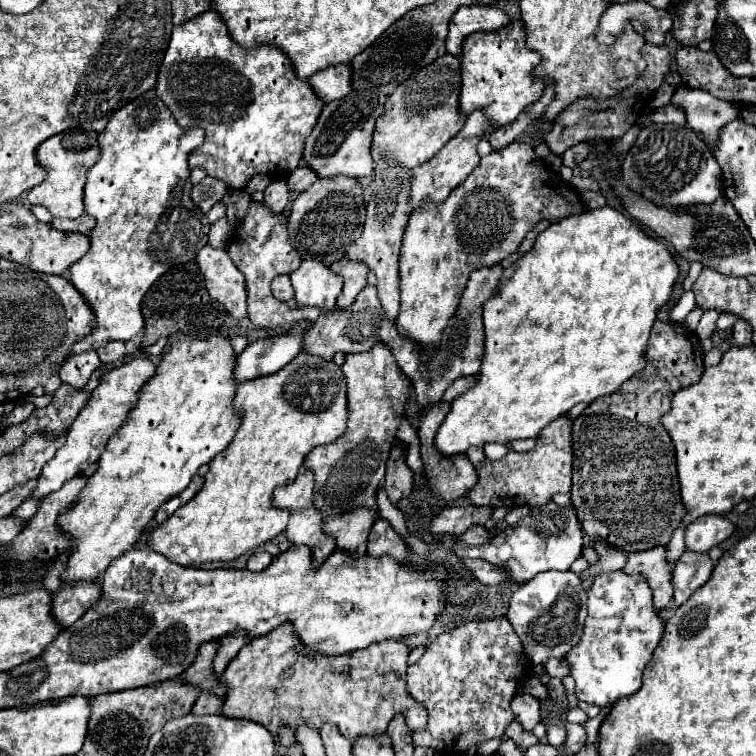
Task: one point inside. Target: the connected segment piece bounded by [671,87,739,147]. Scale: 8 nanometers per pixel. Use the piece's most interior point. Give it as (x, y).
(705, 113)

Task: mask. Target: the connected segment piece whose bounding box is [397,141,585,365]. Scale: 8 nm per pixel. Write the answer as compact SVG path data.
M515 141L503 151L495 151L481 159L475 171L441 203L425 203L415 209L409 217L403 247L399 257L399 281L401 281L401 311L397 317L397 331L421 345L423 363L431 361L431 355L439 351L443 329L447 327L451 315L455 315L461 293L467 287L469 275L485 265L497 265L501 259L513 255L523 243L525 235L541 221L557 223L559 219L583 213L585 203L579 191L567 185L561 175L545 165L545 161L535 153L535 147L527 141Z

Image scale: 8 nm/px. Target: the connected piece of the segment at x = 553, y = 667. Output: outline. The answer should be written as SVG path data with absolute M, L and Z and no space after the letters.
M549 659L547 663L543 663L543 667L545 667L545 673L551 675L551 677L561 679L561 677L569 675L569 665L567 665L565 659Z

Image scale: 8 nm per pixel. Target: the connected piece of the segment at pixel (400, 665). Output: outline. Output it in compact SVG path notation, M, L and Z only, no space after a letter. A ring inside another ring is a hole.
M289 623L247 643L219 679L227 685L221 715L231 719L251 719L267 727L275 737L275 743L279 743L283 725L297 731L299 723L311 723L311 727L319 731L319 725L325 721L337 723L339 731L351 743L355 743L357 737L375 737L385 733L393 715L399 713L399 705L401 715L413 733L427 723L425 707L417 703L405 687L409 655L405 643L381 641L339 657L309 653L299 645L301 643Z

